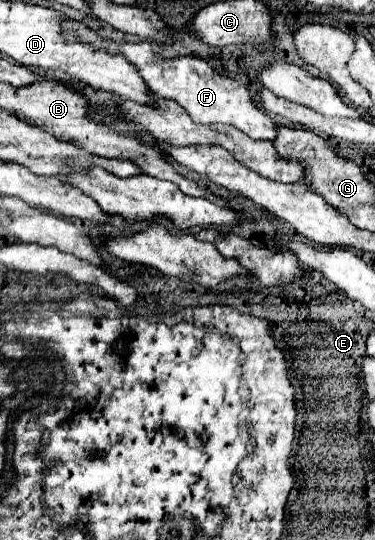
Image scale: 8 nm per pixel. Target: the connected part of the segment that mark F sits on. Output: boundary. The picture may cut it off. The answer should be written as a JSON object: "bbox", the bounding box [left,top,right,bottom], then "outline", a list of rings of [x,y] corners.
{"bbox":[65,18,277,140],"outline":[[[65,18],[65,30],[69,40],[79,38],[83,42],[89,42],[97,48],[105,48],[109,54],[123,54],[129,62],[133,62],[141,76],[145,78],[145,82],[149,84],[149,88],[159,94],[161,98],[167,100],[175,100],[179,106],[183,106],[187,110],[187,114],[193,118],[193,122],[197,124],[229,124],[239,128],[241,132],[245,132],[249,138],[255,140],[275,140],[277,138],[277,124],[263,112],[257,108],[257,104],[253,102],[249,90],[231,80],[221,76],[209,62],[195,58],[195,56],[183,56],[183,58],[175,58],[175,60],[161,60],[157,54],[151,52],[151,44],[149,42],[111,42],[105,40],[101,36],[97,36],[93,30],[85,28],[85,24],[75,22],[75,20],[67,20]]]}

